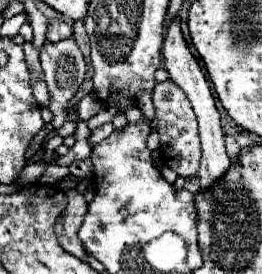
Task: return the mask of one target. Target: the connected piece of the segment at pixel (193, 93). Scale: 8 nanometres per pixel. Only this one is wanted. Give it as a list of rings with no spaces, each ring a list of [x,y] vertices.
[[[179,19],[171,21],[167,27],[167,35],[163,41],[163,61],[165,61],[165,69],[169,71],[169,79],[173,83],[177,83],[177,87],[187,95],[187,99],[191,101],[191,107],[197,115],[199,121],[199,137],[201,137],[201,149],[203,149],[203,159],[201,159],[201,169],[199,169],[199,179],[201,179],[201,187],[209,187],[209,183],[213,183],[213,179],[219,179],[231,165],[231,159],[227,157],[225,151],[225,143],[223,143],[223,129],[219,123],[219,111],[215,107],[215,99],[211,95],[209,89],[209,81],[205,79],[199,63],[195,61],[193,53],[187,49],[187,43],[181,35],[181,23]]]

